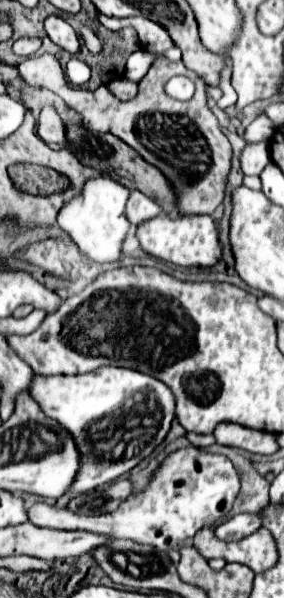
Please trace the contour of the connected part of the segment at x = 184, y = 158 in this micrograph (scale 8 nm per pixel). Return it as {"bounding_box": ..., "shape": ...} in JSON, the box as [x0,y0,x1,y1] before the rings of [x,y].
{"bounding_box":[18,17,232,215],"shape":[[[98,17],[100,23],[106,29],[120,31],[122,27],[134,27],[138,31],[138,37],[142,41],[142,47],[156,55],[156,61],[152,63],[148,75],[140,81],[140,91],[136,99],[132,101],[118,101],[106,87],[98,87],[96,91],[86,89],[72,89],[60,69],[60,63],[52,55],[42,55],[36,59],[26,59],[18,65],[20,77],[30,87],[46,87],[60,95],[64,103],[82,115],[84,127],[90,131],[100,133],[112,133],[124,143],[128,143],[132,149],[136,149],[148,163],[160,167],[176,187],[176,193],[180,193],[180,211],[192,213],[192,215],[212,215],[218,203],[226,195],[228,175],[232,169],[232,147],[228,143],[228,137],[222,133],[218,119],[206,105],[206,83],[194,75],[188,73],[188,77],[196,83],[196,93],[190,101],[178,101],[166,95],[164,85],[172,75],[180,71],[172,61],[164,57],[164,51],[174,47],[168,31],[164,31],[158,23],[146,19],[146,17]]]}

